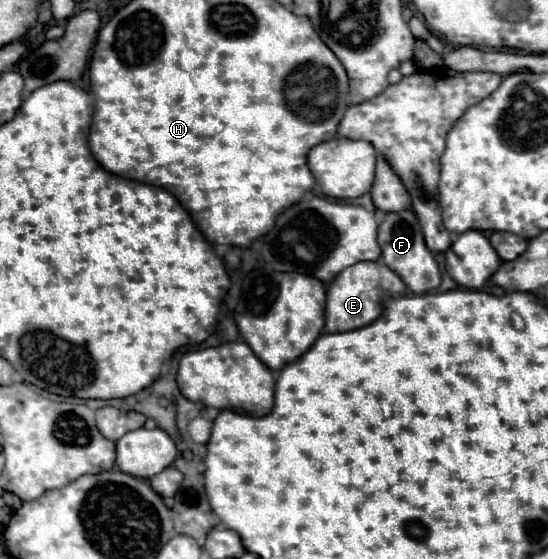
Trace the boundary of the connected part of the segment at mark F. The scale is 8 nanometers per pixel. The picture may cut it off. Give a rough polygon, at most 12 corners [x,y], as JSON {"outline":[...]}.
{"outline":[[411,209],[385,213],[381,261],[409,291],[439,287],[441,273]]}

